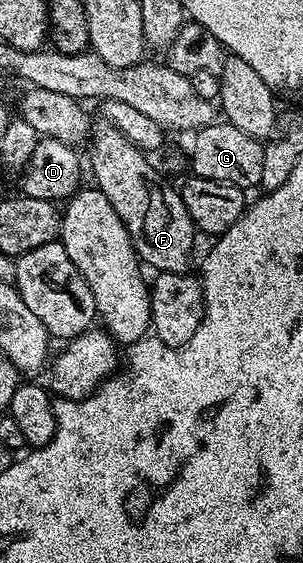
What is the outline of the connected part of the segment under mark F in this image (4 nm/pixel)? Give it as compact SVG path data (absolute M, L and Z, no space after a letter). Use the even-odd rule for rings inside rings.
M111 126L103 127L90 136L95 187L99 188L102 194L106 194L118 218L122 218L137 257L149 269L156 268L157 273L188 272L188 263L192 260L192 247L196 244L198 229L192 223L179 191L164 184L165 177L158 168L156 173L155 166L147 160L149 157L123 133Z

